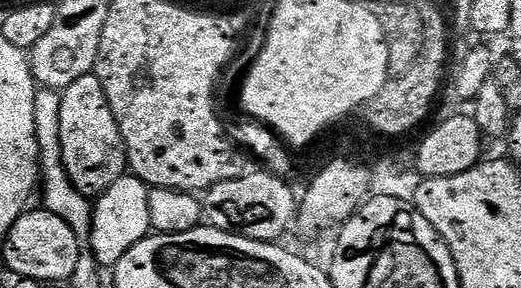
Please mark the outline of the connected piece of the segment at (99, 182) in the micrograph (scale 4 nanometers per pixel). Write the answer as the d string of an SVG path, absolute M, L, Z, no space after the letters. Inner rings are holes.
M93 74L77 78L61 92L61 158L65 158L65 170L69 170L69 178L81 194L88 198L98 198L117 182L128 171L127 147L123 144L121 130L113 110L109 106L109 98L105 94L105 86Z

